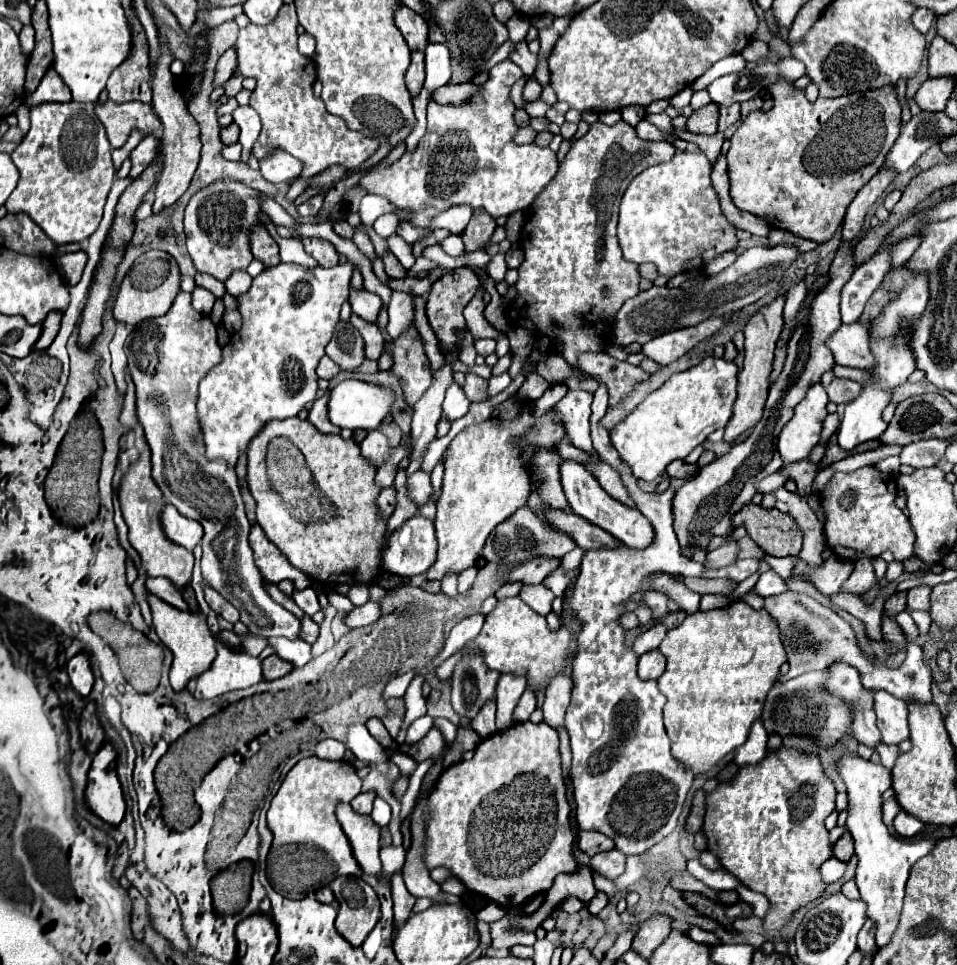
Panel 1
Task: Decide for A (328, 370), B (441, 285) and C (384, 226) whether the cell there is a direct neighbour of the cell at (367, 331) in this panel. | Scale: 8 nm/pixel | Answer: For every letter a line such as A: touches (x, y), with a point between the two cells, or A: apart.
A: apart
B: apart
C: apart

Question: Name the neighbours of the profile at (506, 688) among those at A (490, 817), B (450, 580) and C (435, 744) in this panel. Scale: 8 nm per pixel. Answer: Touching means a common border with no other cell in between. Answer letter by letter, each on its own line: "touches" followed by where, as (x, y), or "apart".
A: touches (507, 729)
B: apart
C: apart

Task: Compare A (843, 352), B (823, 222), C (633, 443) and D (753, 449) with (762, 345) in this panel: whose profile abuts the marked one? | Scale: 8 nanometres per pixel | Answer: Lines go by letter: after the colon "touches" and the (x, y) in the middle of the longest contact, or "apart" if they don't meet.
A: apart
B: apart
C: touches (734, 401)
D: touches (764, 406)

